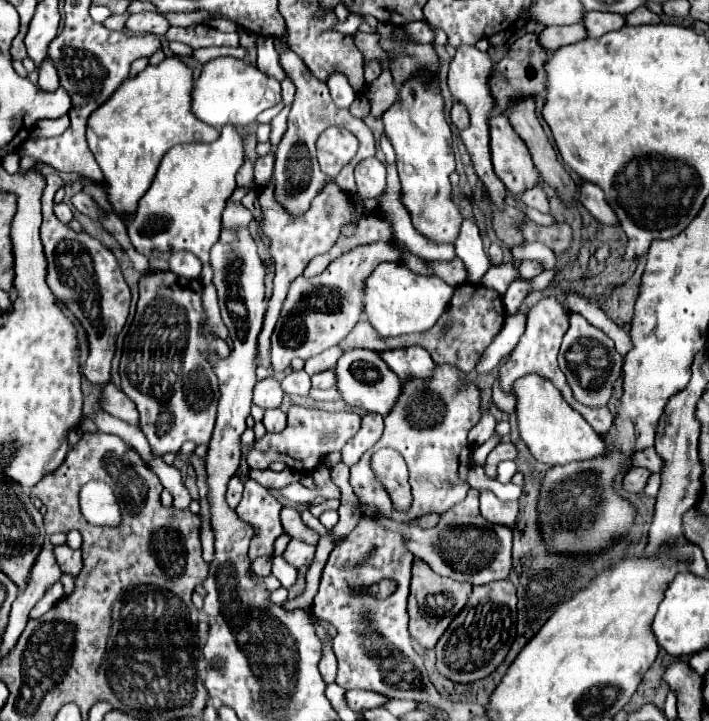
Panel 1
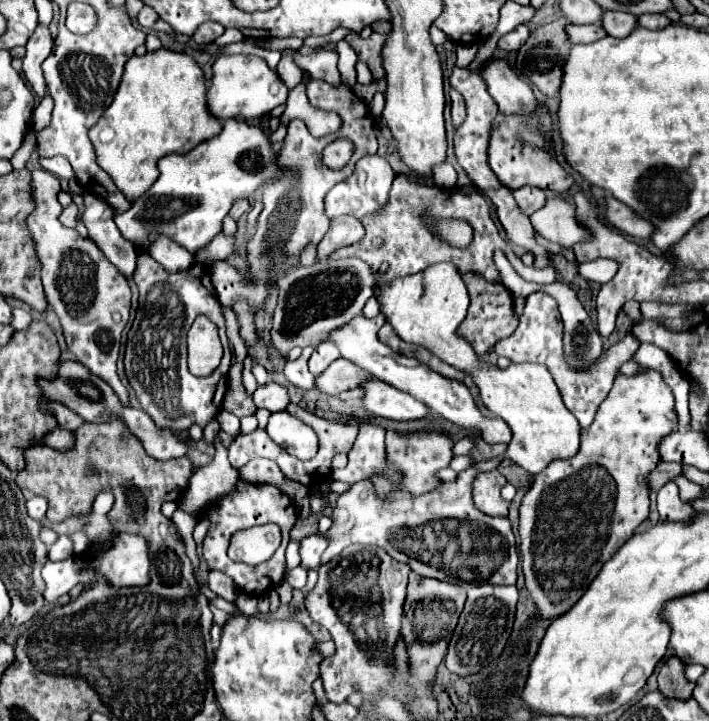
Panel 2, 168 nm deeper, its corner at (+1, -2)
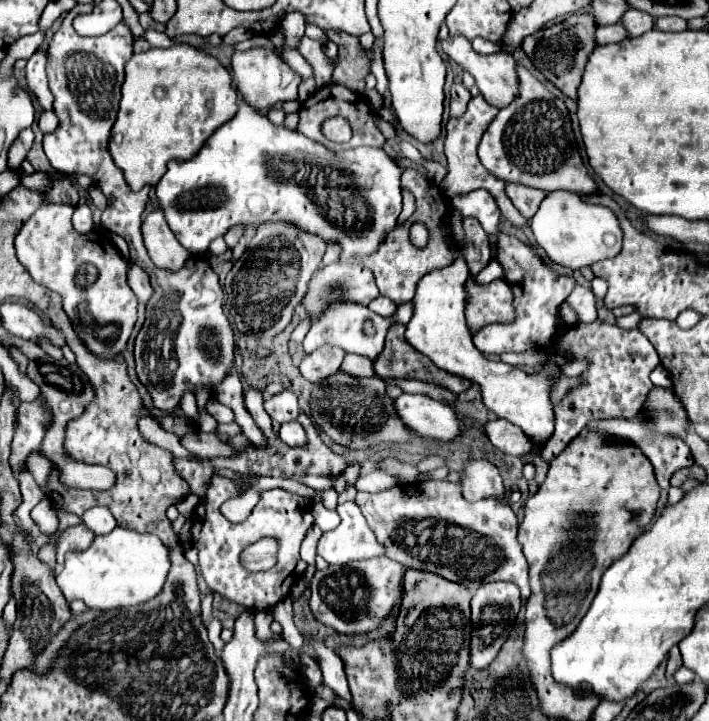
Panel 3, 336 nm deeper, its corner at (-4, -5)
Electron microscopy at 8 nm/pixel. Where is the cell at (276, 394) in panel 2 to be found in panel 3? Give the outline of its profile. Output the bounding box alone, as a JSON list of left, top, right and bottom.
[264,390,300,424]

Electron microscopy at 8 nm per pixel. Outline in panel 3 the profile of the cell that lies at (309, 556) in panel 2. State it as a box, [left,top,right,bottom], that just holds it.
[318,502,384,564]

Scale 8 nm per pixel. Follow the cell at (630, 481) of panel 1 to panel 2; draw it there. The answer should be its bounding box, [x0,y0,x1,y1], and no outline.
[649,463,681,491]

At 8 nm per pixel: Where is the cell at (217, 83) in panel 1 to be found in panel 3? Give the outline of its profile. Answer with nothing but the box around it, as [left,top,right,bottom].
[232,46,302,110]

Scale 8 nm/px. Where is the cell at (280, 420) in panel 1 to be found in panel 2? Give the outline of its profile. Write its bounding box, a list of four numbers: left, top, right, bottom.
[267,411,317,459]

